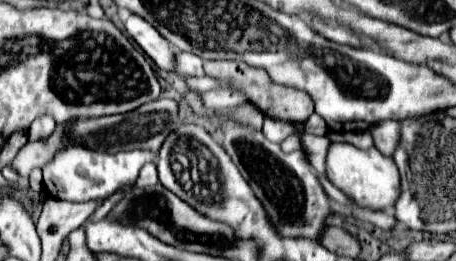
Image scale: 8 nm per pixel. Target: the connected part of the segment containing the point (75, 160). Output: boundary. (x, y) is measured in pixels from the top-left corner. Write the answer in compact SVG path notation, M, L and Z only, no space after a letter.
M69 144L69 148L61 148L57 156L43 168L43 186L49 196L57 200L69 202L87 202L95 198L107 198L117 192L119 186L135 182L143 164L151 162L153 154L135 150L135 152L89 152L89 148L81 148L77 144Z

